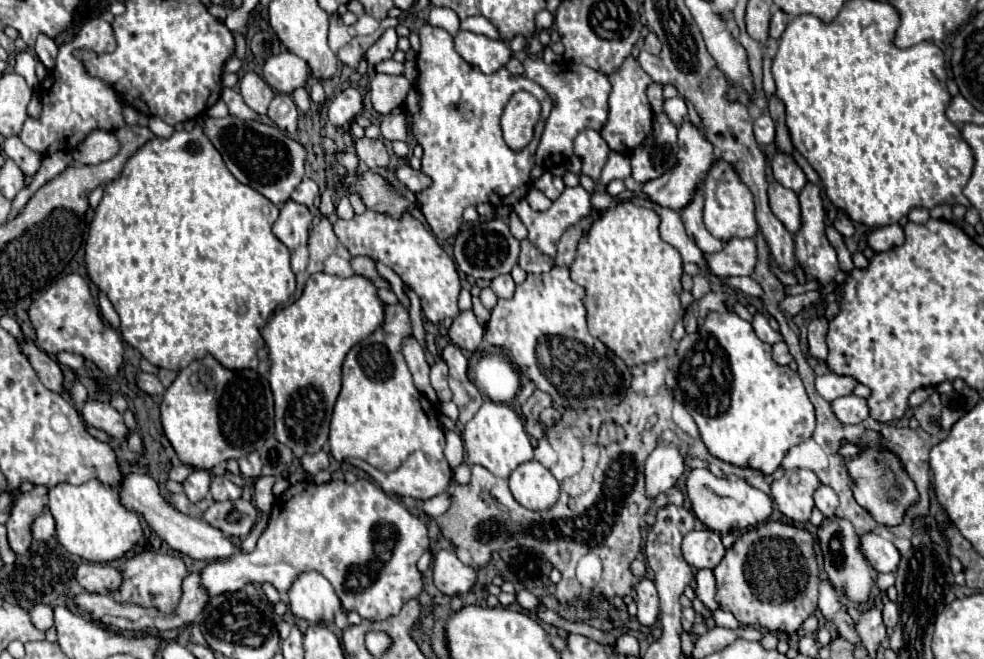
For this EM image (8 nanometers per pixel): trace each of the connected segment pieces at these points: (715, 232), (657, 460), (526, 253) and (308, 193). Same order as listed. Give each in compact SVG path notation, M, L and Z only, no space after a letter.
M720 158L704 180L704 224L708 232L722 242L728 242L730 238L754 238L758 232L752 192L740 182L736 170Z
M664 442L656 446L646 460L646 494L656 498L660 492L676 486L678 478L684 472L684 458L678 446Z
M528 238L522 240L522 252L520 252L520 260L518 260L520 268L528 274L542 274L554 268L554 258L544 256Z
M304 178L302 182L300 182L300 186L292 192L292 200L294 202L300 202L300 204L304 204L304 206L312 206L312 202L314 202L314 198L318 196L318 186L316 186L316 182L314 180L310 180L310 178Z

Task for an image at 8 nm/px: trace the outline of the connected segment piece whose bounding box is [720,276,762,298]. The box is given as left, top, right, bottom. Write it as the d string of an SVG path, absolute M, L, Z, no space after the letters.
M730 276L730 278L720 278L722 284L728 284L732 288L738 288L742 290L744 294L748 296L754 296L754 298L762 298L762 288L756 280L752 280L750 276Z

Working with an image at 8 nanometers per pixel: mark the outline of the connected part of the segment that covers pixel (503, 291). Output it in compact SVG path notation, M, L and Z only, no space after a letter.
M502 274L502 276L496 276L492 280L490 288L498 294L498 298L512 298L516 284L514 284L514 280L512 280L510 274Z

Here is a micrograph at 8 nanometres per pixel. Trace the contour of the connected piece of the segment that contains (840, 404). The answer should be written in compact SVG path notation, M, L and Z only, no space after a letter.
M854 394L836 398L832 402L832 410L834 410L836 418L842 424L860 424L862 420L866 420L870 416L870 410L868 410L866 400L864 398L858 398Z

